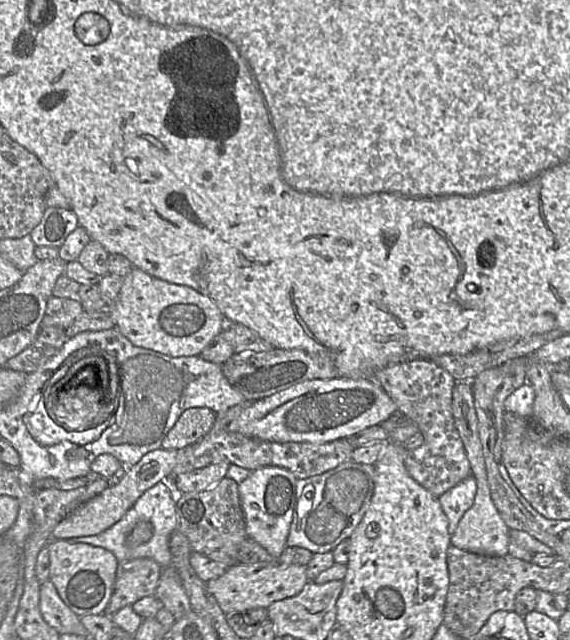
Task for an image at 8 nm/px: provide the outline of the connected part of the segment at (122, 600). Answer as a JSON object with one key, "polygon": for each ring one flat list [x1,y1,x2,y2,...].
{"polygon":[[137,558,119,563,111,599,104,614,112,616,121,608,153,596,163,568,153,559]]}

